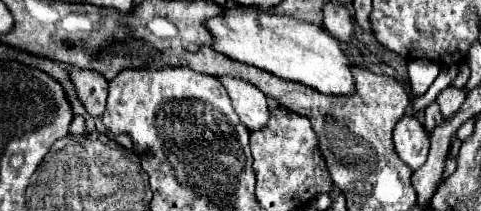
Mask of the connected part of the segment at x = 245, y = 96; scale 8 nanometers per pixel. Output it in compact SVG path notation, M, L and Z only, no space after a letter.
M216 76L218 82L226 88L232 106L240 118L240 122L248 130L260 130L268 122L268 104L266 96L250 82L232 76Z

